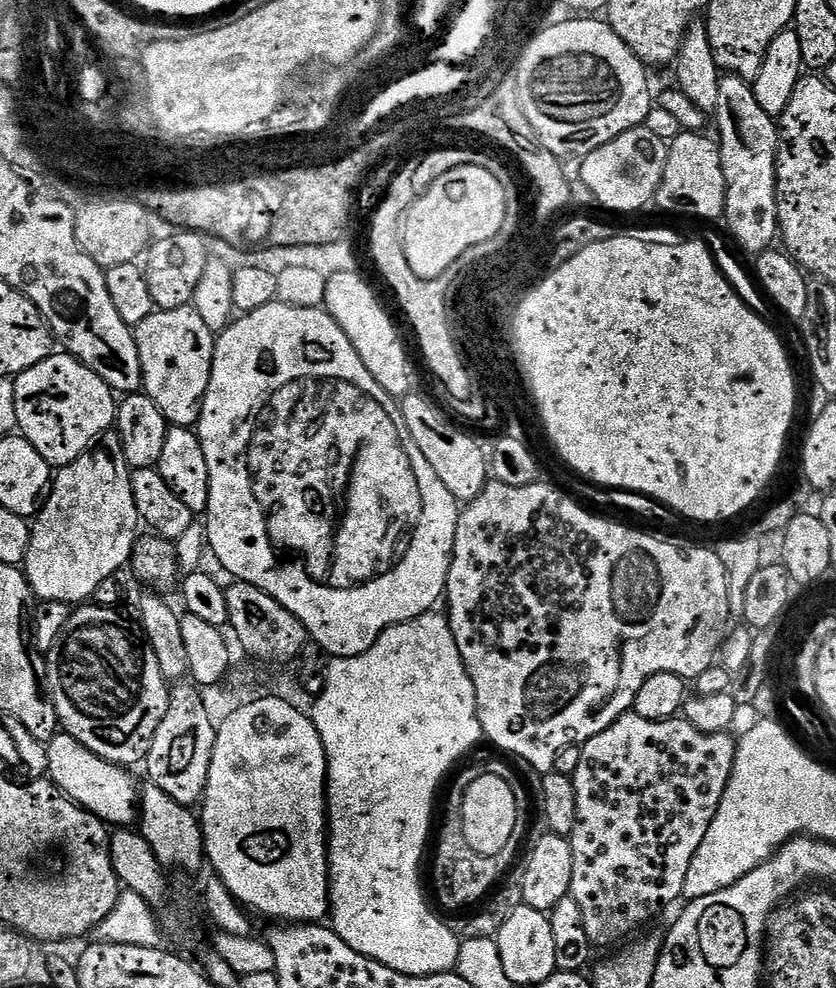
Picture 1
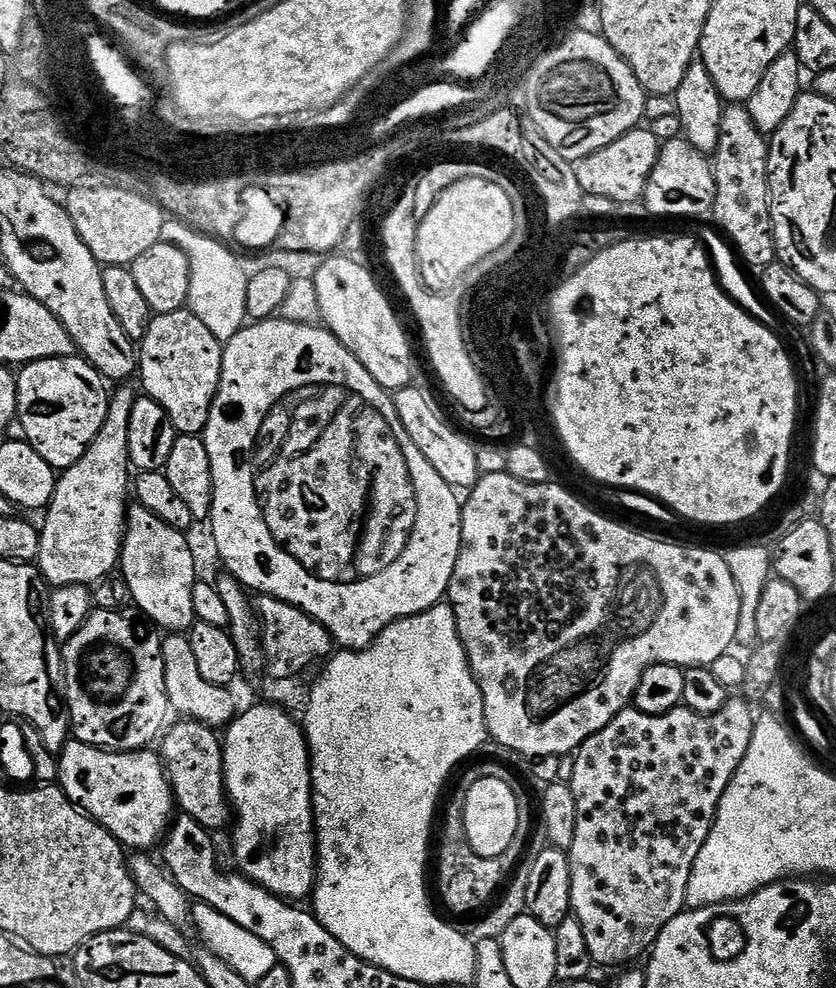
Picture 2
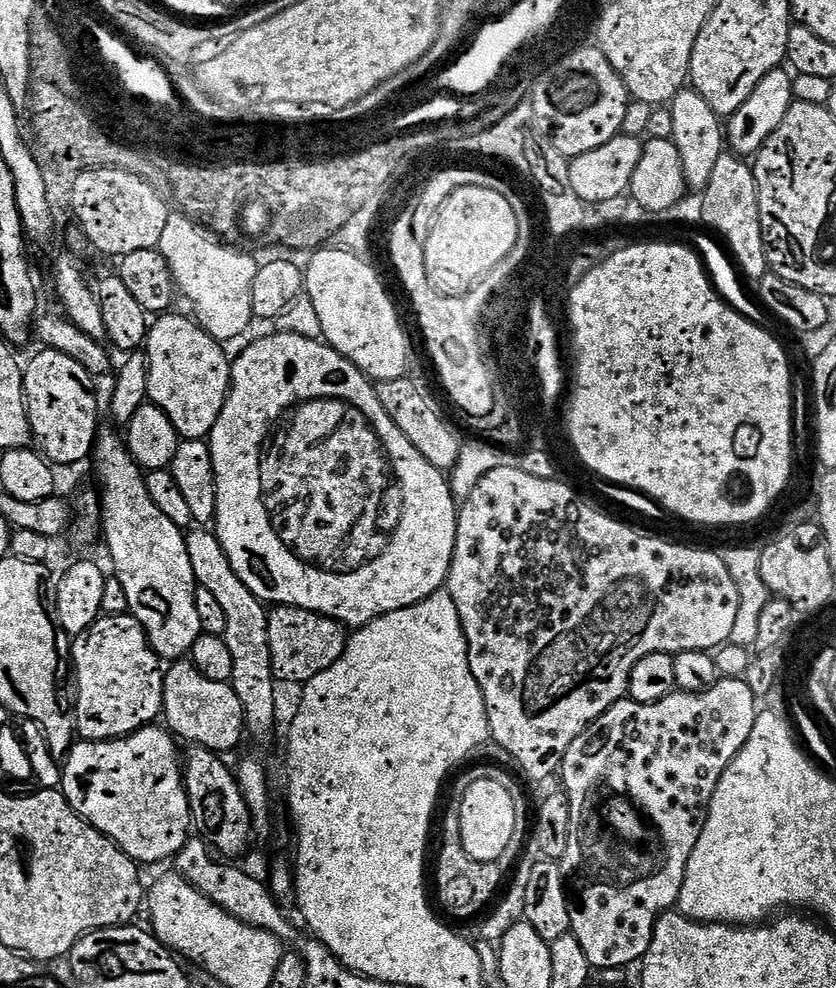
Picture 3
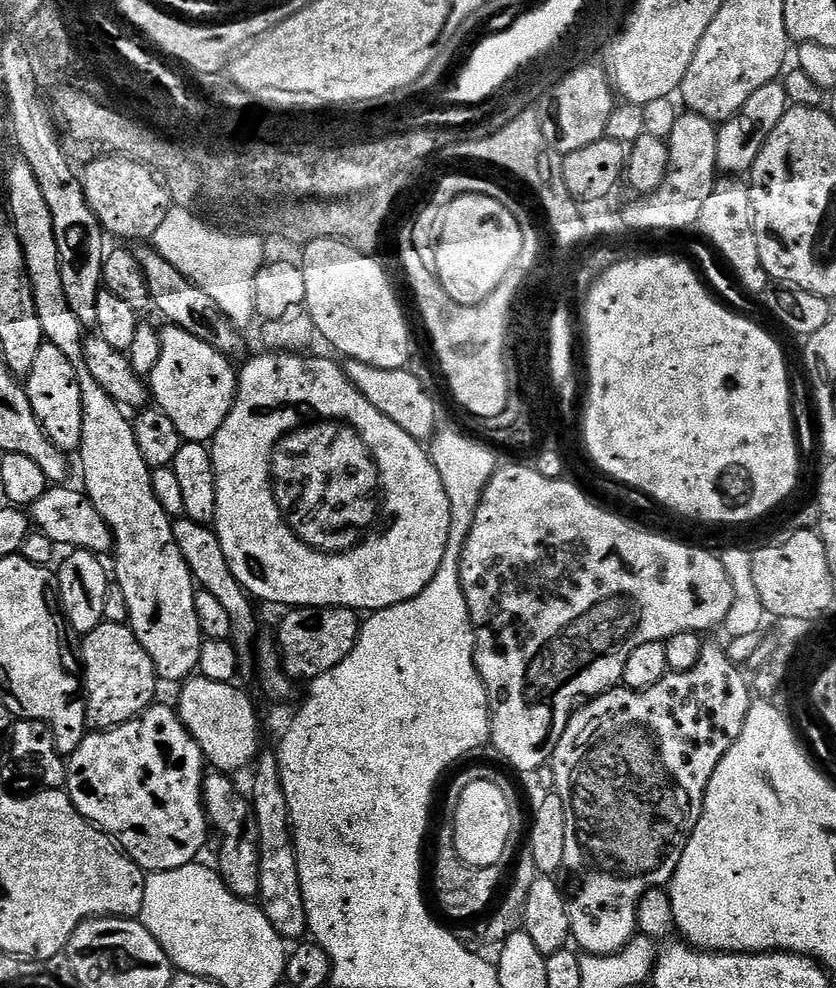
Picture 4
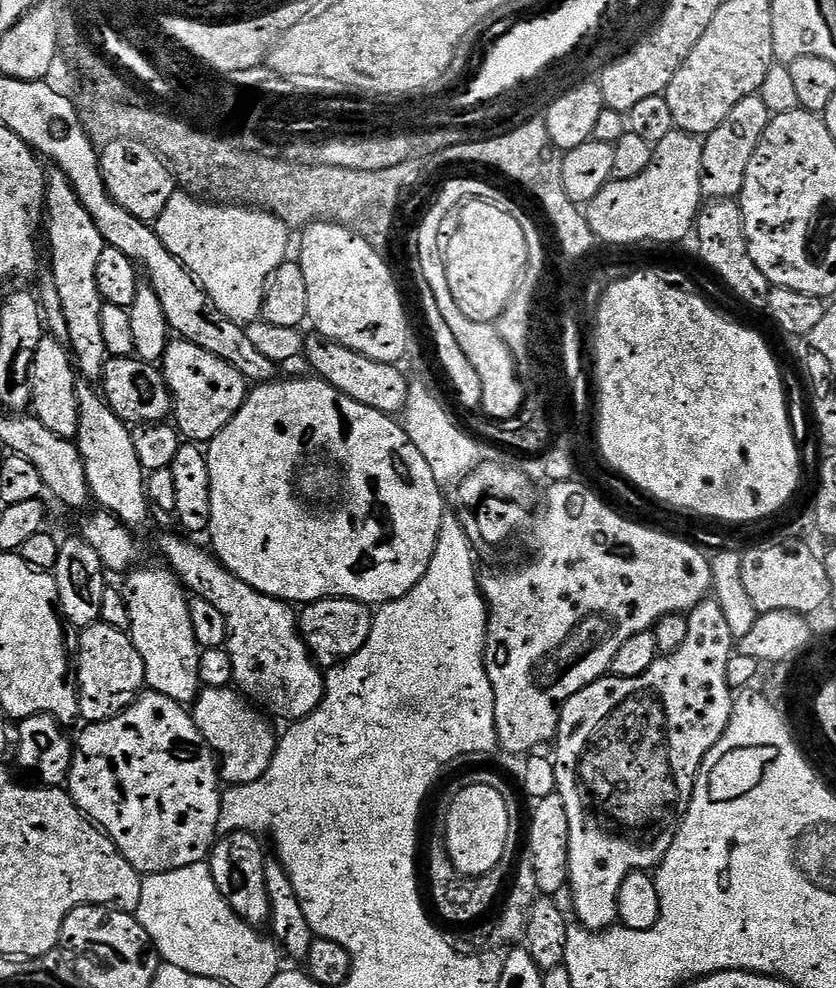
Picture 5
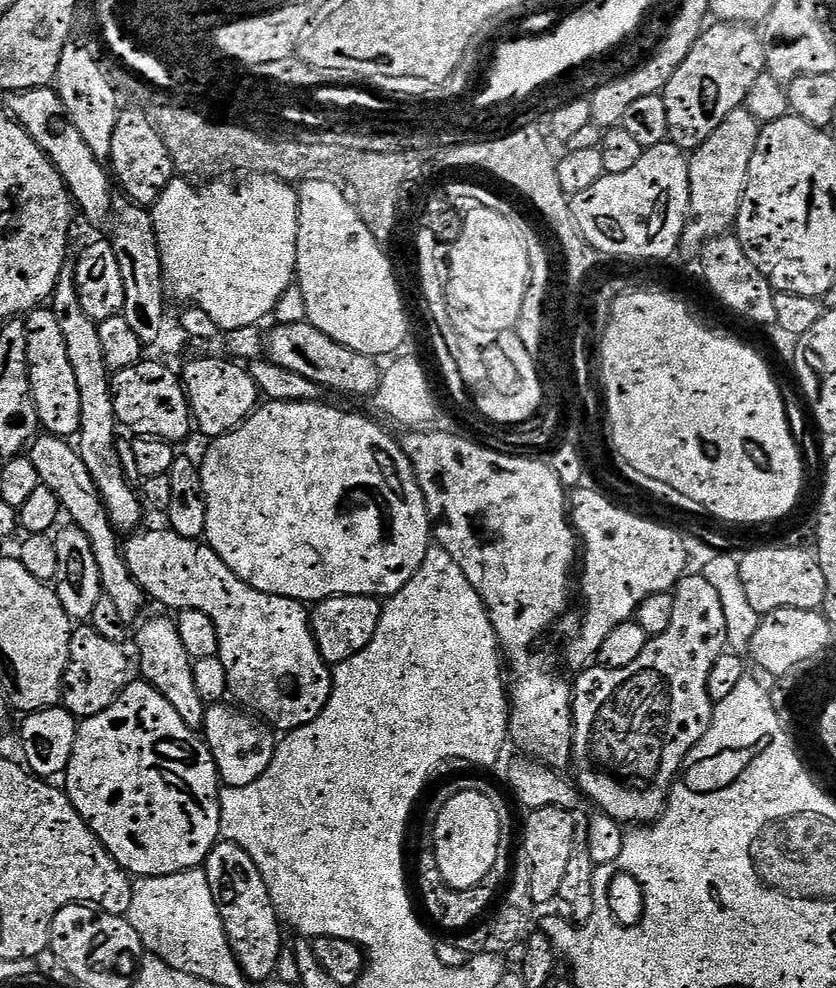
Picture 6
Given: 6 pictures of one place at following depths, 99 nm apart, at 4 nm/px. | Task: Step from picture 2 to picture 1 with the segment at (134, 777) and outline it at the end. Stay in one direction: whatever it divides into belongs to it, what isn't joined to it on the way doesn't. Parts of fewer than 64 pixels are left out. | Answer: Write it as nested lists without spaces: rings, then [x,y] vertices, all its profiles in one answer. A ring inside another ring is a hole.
[[[58,734],[55,738],[47,741],[47,750],[49,754],[49,768],[47,775],[57,788],[64,791],[65,796],[75,800],[81,808],[87,812],[94,813],[98,819],[103,820],[109,826],[132,826],[138,820],[138,784],[131,776],[127,767],[111,764],[104,760],[98,754],[94,754],[86,746],[82,746],[75,738],[67,734]]]

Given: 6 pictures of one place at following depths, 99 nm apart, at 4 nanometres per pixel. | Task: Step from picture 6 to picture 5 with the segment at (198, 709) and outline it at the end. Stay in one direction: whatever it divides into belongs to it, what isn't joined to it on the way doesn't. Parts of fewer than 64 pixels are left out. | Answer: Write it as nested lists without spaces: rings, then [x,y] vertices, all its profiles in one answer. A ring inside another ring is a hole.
[[[167,566],[139,568],[127,573],[128,581],[122,584],[122,591],[126,606],[130,610],[130,635],[138,654],[142,654],[144,659],[145,685],[151,691],[160,692],[174,702],[191,706],[202,691],[202,649],[195,640],[186,589]]]

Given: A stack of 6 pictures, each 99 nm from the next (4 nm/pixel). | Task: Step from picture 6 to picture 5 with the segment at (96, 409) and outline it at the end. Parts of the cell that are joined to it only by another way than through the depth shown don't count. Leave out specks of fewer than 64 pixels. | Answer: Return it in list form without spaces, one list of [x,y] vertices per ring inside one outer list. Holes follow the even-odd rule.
[[[59,170],[46,176],[46,244],[52,247],[52,271],[62,302],[62,311],[69,330],[67,343],[74,357],[75,367],[85,381],[96,382],[104,375],[104,367],[110,359],[106,342],[102,339],[102,306],[105,304],[98,290],[98,258],[102,258],[105,242],[94,226],[86,206],[78,198],[74,186]]]

